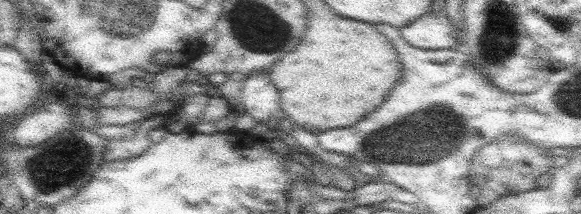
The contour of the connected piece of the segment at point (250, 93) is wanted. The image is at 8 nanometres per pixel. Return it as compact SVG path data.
M269 71L247 76L239 109L250 113L257 122L266 123L270 118L283 117L280 93Z

